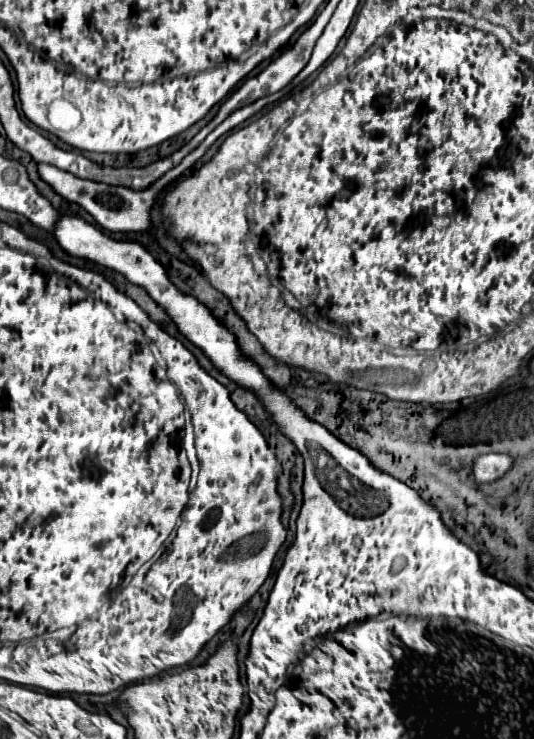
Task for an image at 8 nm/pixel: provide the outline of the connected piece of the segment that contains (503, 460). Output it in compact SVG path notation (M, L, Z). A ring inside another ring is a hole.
M482 454L472 462L472 474L478 484L492 484L514 468L514 458L508 454Z

